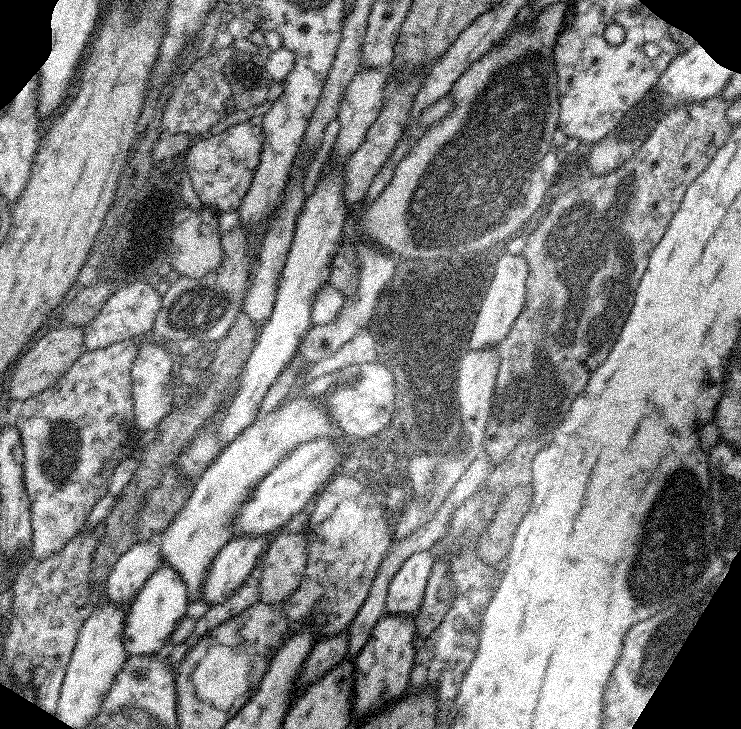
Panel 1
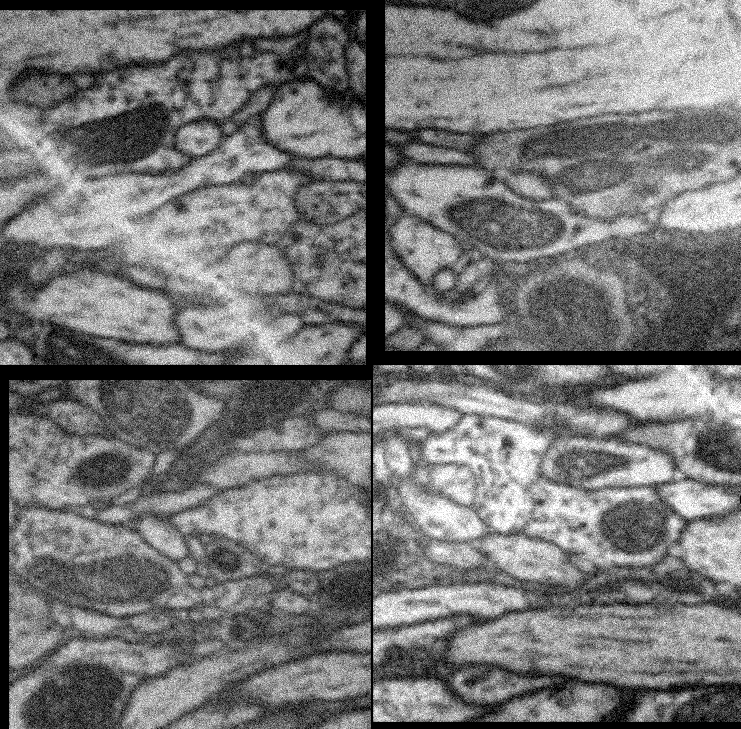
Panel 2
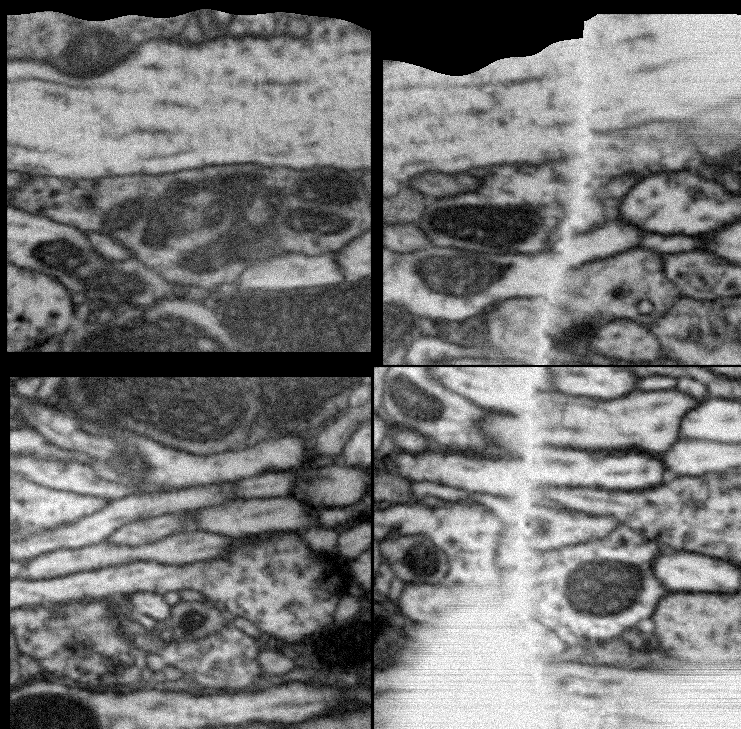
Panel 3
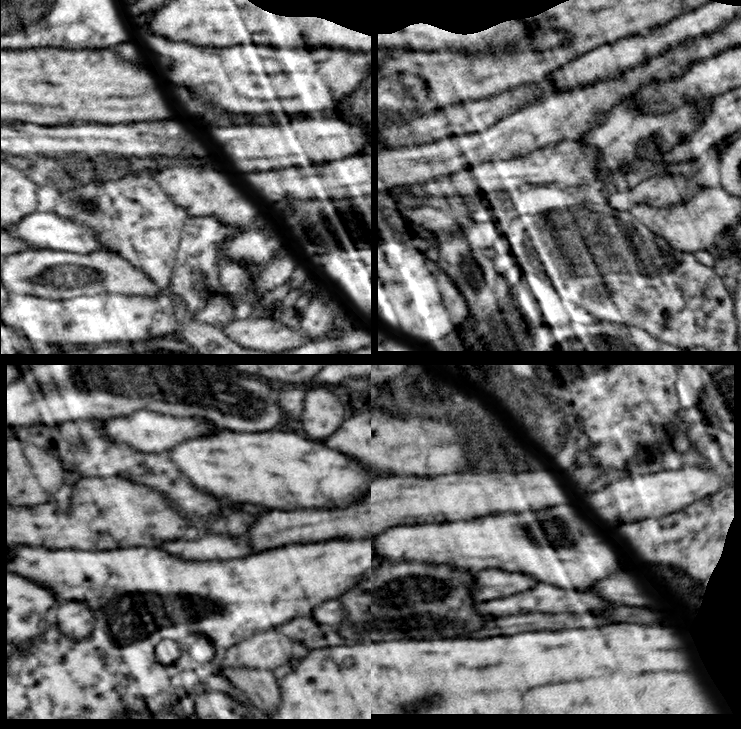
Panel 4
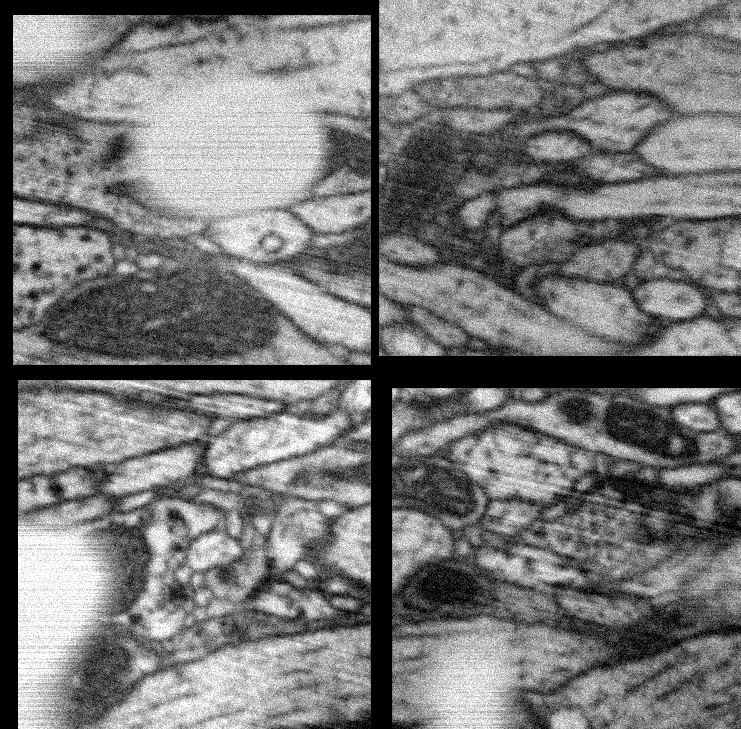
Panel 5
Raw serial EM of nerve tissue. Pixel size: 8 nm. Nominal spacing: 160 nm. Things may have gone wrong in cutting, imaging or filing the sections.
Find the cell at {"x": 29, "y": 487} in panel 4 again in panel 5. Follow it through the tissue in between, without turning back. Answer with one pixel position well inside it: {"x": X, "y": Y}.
{"x": 610, "y": 260}

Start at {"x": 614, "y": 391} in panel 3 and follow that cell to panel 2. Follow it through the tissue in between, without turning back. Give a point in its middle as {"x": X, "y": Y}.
{"x": 211, "y": 329}

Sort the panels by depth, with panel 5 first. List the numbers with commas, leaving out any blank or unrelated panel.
5, 1, 3, 2, 4

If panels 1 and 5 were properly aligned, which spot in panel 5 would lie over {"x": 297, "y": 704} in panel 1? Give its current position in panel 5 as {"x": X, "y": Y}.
{"x": 727, "y": 173}

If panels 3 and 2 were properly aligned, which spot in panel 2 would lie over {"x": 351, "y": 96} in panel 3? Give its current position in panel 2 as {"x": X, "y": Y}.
{"x": 726, "y": 15}

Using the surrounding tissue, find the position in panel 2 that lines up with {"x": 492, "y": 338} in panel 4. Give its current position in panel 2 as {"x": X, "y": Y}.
{"x": 194, "y": 486}

